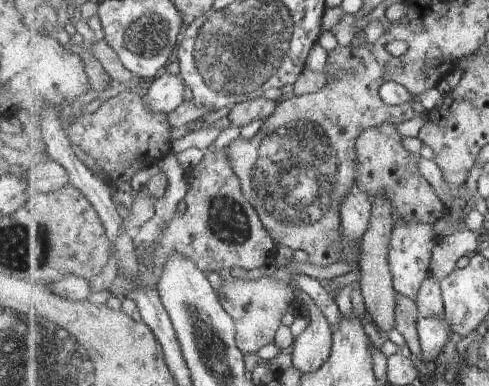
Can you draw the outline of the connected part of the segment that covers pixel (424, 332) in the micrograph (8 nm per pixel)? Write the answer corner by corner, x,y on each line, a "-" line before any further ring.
445,316
443,318
421,317
418,321
418,334
425,364
426,362
433,363
437,359
437,355
441,353
448,337
454,336

